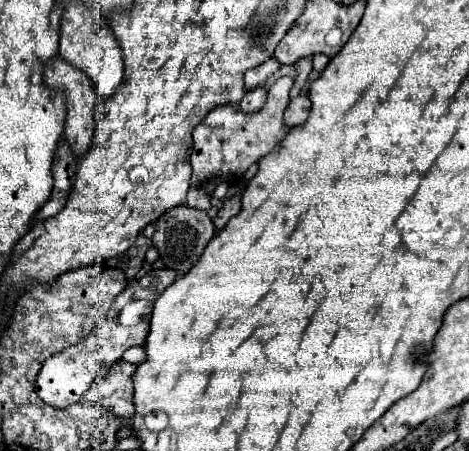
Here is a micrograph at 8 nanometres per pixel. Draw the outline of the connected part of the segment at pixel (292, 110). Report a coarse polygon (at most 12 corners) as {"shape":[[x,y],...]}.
{"shape":[[308,96],[290,100],[286,124],[290,128],[308,120],[312,102]]}

